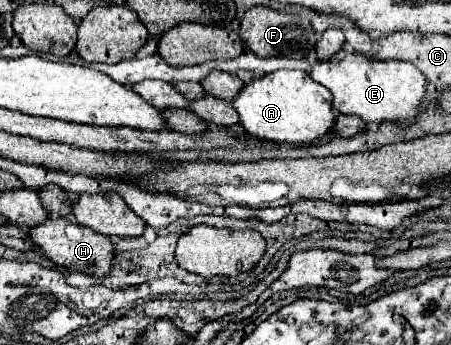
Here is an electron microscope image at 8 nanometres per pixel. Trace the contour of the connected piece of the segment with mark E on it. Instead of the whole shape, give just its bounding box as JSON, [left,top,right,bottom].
[312,50,426,126]

